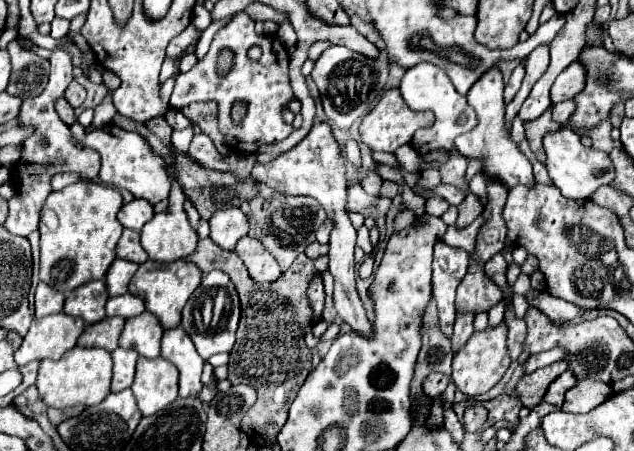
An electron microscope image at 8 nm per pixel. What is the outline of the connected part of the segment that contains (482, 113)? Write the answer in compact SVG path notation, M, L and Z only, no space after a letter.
M491 69L491 73L485 73L473 87L471 93L467 95L469 105L475 109L479 125L471 133L463 133L455 139L455 149L459 155L463 155L467 161L479 159L483 163L481 173L491 179L499 181L505 187L515 187L519 183L533 185L533 171L529 159L519 151L517 143L511 139L509 129L505 127L505 101L503 101L503 77L499 69Z

